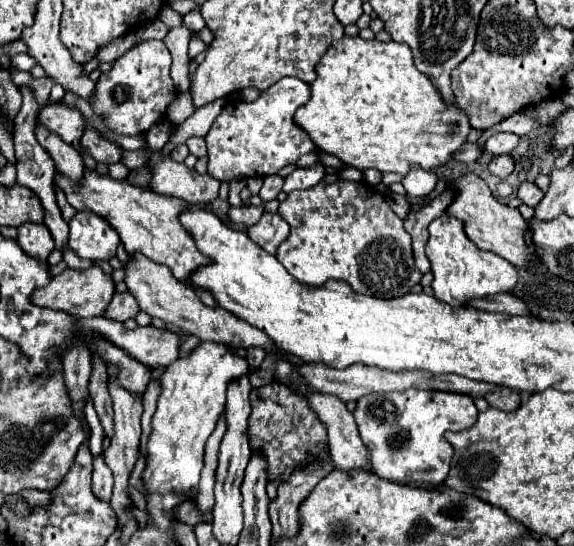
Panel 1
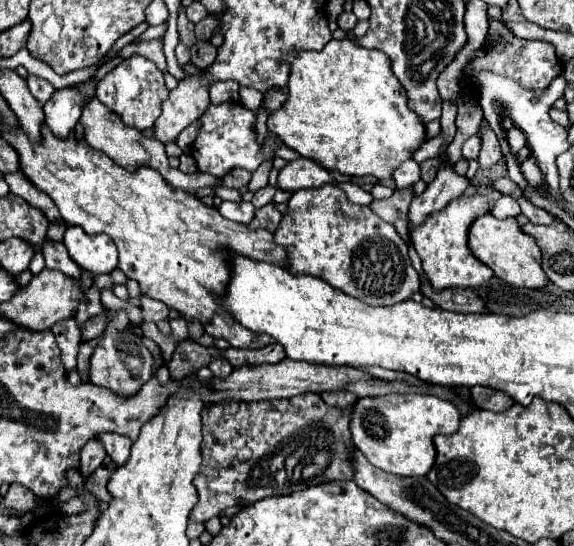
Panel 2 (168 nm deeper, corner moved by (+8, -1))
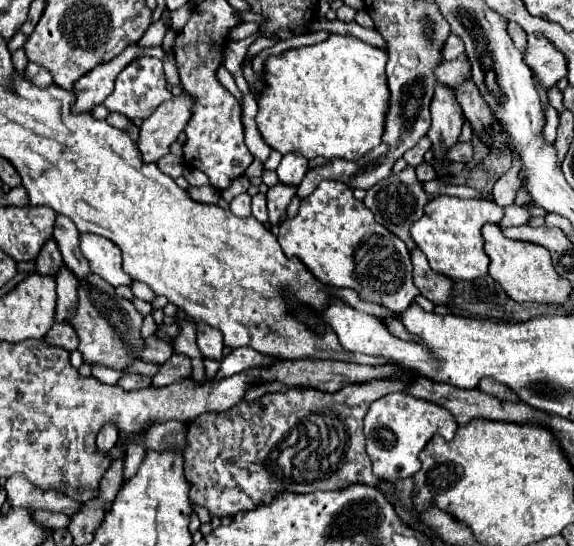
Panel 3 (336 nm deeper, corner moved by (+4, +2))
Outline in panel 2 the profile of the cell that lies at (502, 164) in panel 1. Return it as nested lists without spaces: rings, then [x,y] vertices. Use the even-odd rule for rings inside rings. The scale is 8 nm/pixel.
[[[482,129],[480,135],[482,135],[484,143],[482,143],[482,151],[478,155],[478,163],[480,163],[482,169],[492,169],[502,159],[502,151],[500,151],[498,139],[496,139],[492,129]]]

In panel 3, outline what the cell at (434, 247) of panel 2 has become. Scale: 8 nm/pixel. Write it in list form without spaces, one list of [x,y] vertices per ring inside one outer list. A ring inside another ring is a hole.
[[[454,196],[432,198],[424,206],[424,216],[412,226],[412,238],[416,246],[426,254],[432,270],[452,280],[476,280],[488,272],[490,258],[484,252],[482,226],[500,224],[504,210],[492,200],[462,200]]]

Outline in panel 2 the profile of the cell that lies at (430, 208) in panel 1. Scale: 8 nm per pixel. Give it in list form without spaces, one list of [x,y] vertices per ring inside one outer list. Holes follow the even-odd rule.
[[[446,161],[444,167],[438,171],[436,179],[426,187],[426,191],[420,197],[412,199],[410,213],[408,213],[410,229],[422,225],[430,213],[444,209],[446,203],[458,199],[466,187],[468,187],[468,179],[456,175],[450,163]]]

